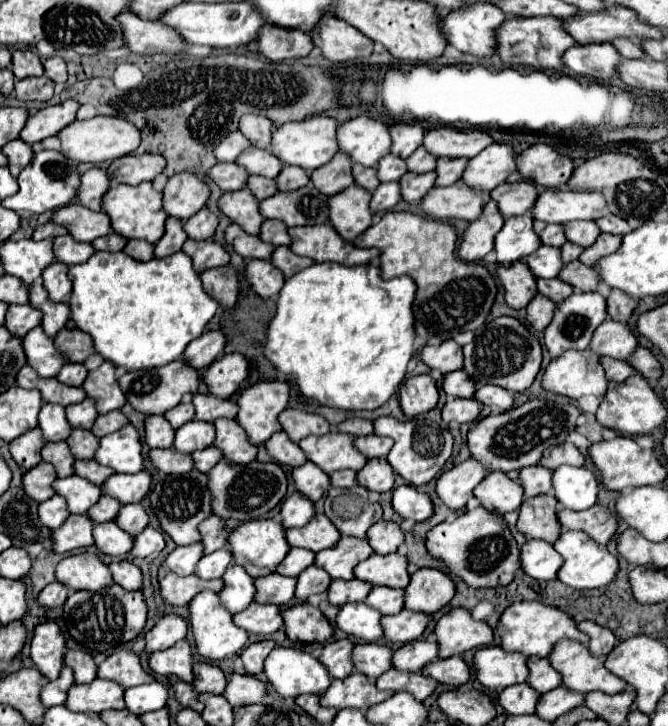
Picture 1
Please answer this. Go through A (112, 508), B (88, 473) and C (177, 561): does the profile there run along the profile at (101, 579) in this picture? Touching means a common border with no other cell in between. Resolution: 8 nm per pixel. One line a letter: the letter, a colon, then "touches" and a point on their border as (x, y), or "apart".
A: apart
B: apart
C: apart

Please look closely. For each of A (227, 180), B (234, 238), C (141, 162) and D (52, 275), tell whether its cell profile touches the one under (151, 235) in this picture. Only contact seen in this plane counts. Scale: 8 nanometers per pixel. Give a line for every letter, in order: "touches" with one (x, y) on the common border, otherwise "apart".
A: apart
B: apart
C: touches (132, 184)
D: apart

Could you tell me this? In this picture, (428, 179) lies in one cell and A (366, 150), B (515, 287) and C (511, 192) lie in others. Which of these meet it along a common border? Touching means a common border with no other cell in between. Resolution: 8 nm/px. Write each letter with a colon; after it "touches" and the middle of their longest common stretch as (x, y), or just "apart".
A: apart
B: apart
C: apart

